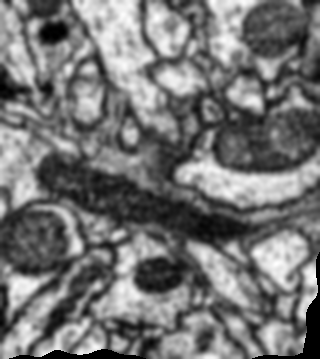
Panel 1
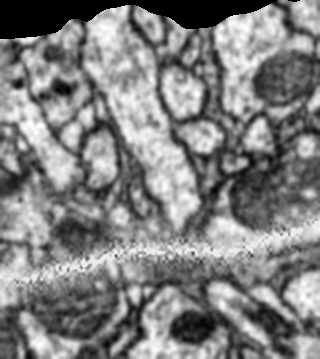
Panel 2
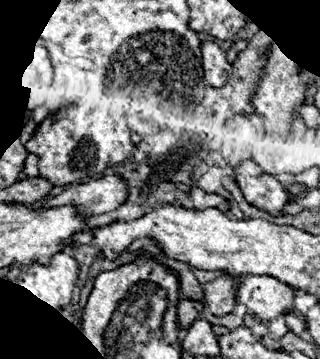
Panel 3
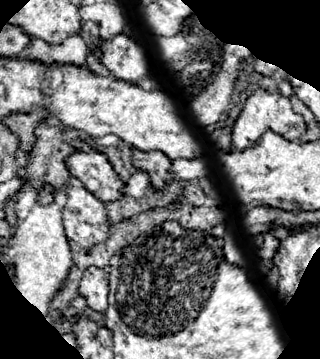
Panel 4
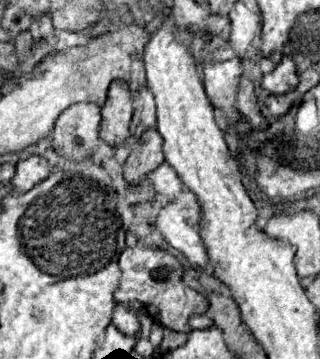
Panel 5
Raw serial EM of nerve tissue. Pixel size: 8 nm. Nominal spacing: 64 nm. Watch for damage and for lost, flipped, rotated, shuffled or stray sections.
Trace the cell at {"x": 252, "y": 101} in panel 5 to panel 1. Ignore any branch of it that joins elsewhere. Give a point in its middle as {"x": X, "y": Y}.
{"x": 182, "y": 80}

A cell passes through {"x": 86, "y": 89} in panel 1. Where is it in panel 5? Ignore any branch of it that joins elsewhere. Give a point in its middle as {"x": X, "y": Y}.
{"x": 117, "y": 113}

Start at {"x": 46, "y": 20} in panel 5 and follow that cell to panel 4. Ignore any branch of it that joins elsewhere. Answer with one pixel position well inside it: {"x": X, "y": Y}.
{"x": 0, "y": 195}

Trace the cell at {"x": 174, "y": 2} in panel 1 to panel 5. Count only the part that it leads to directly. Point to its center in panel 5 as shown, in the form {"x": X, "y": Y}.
{"x": 213, "y": 35}

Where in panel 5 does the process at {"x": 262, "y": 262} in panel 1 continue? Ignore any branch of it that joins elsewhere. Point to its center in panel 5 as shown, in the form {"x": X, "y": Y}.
{"x": 303, "y": 229}

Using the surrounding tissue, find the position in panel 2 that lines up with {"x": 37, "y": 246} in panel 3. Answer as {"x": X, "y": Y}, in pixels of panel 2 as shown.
{"x": 290, "y": 318}

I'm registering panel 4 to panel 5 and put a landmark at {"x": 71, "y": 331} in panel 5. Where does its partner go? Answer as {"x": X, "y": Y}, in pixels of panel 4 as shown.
{"x": 251, "y": 338}

